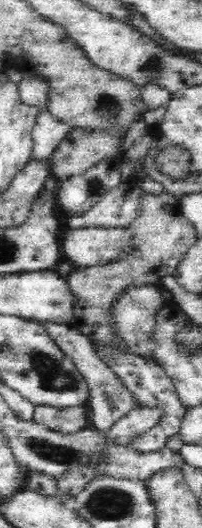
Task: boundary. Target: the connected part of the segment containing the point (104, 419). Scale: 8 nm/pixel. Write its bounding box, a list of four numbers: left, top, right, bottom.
[45,323,144,433]

